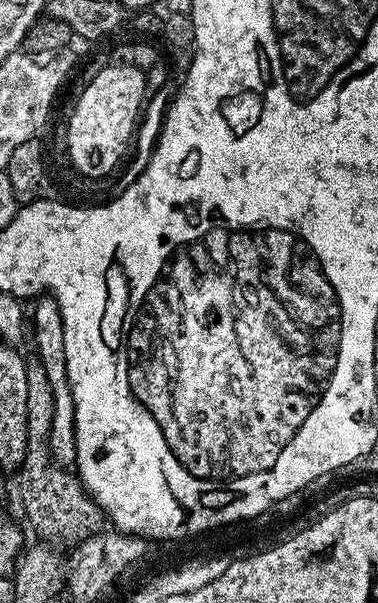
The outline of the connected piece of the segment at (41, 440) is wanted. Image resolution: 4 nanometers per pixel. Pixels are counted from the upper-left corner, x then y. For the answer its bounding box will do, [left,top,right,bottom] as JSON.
[20,357,106,544]

